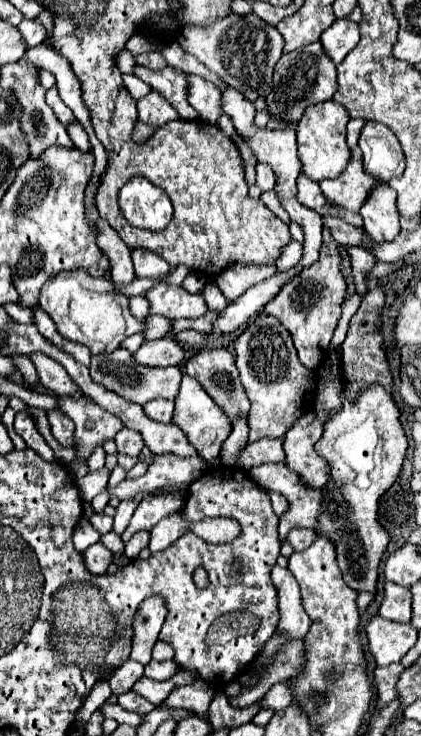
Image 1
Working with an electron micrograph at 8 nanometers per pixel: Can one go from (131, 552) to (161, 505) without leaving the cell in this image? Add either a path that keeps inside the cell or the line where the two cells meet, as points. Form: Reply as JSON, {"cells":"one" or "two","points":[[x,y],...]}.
{"cells":"two","points":[[125,543],[134,534],[137,534],[141,531],[149,531]]}

